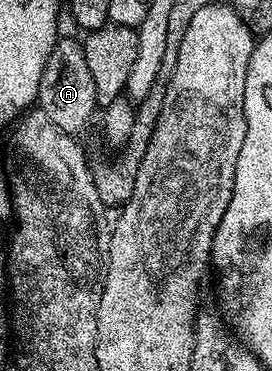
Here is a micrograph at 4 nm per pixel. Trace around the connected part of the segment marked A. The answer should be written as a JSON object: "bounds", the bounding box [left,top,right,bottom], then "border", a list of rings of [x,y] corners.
{"bounds":[35,37,99,135],"border":[[[62,37],[53,45],[51,56],[43,68],[39,88],[35,99],[36,105],[63,132],[76,135],[89,122],[93,109],[99,106],[95,92],[95,80],[91,80],[91,68],[87,68],[85,47],[80,41]]]}

